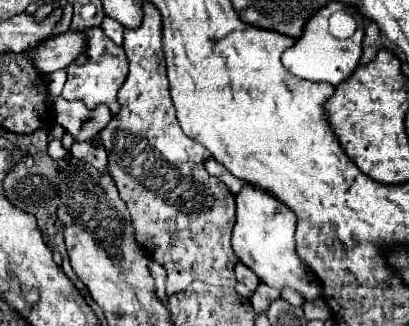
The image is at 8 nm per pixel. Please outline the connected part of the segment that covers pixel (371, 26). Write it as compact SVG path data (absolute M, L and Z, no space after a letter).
M367 22L365 24L365 36L363 36L363 54L361 54L361 64L367 64L375 58L377 50L381 48L381 36L379 36L379 28L375 22Z

